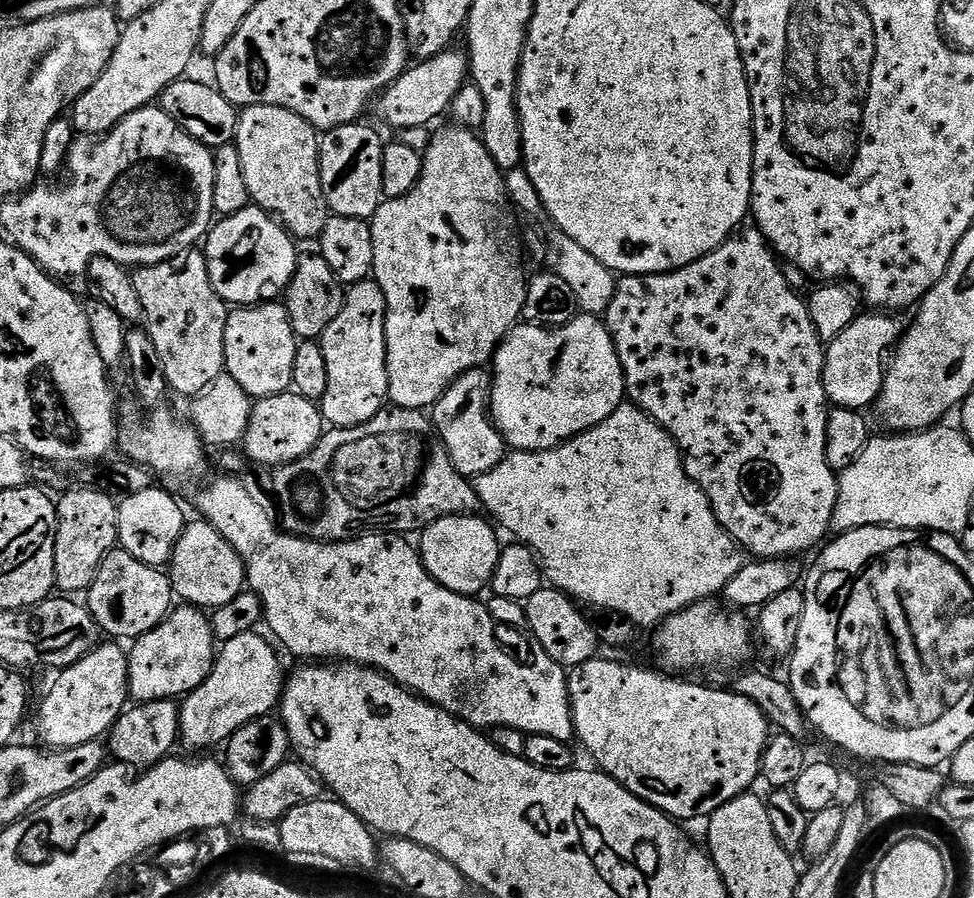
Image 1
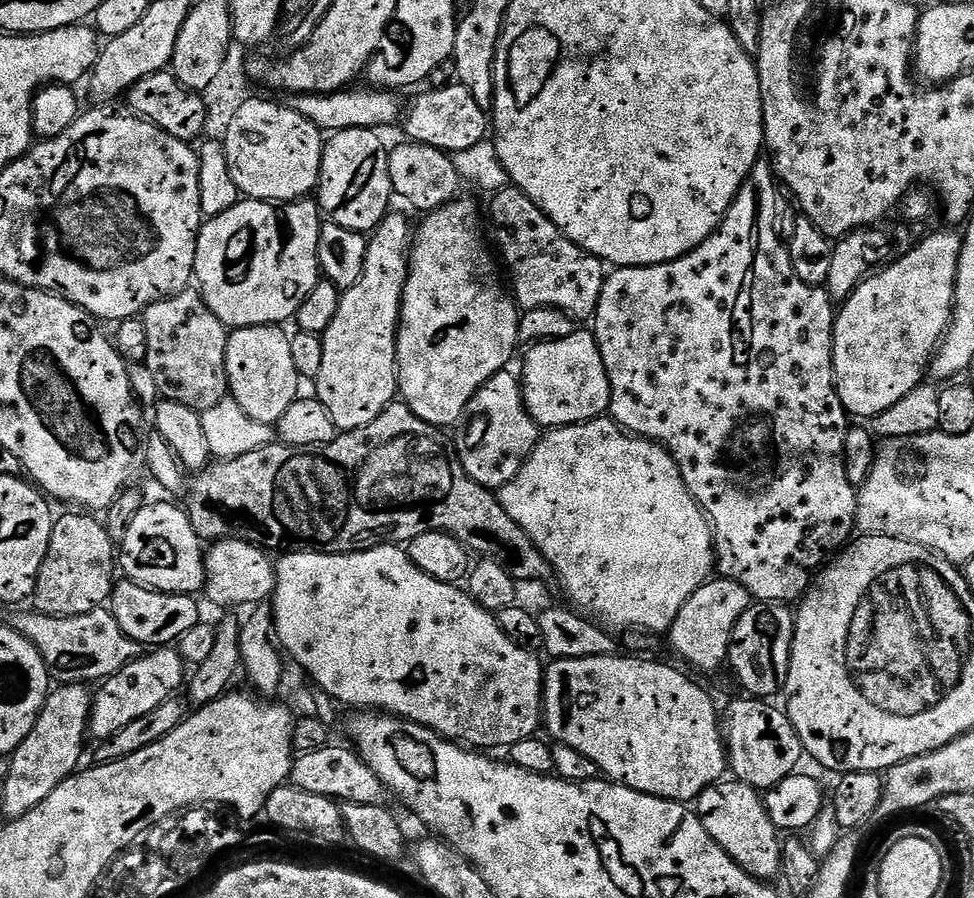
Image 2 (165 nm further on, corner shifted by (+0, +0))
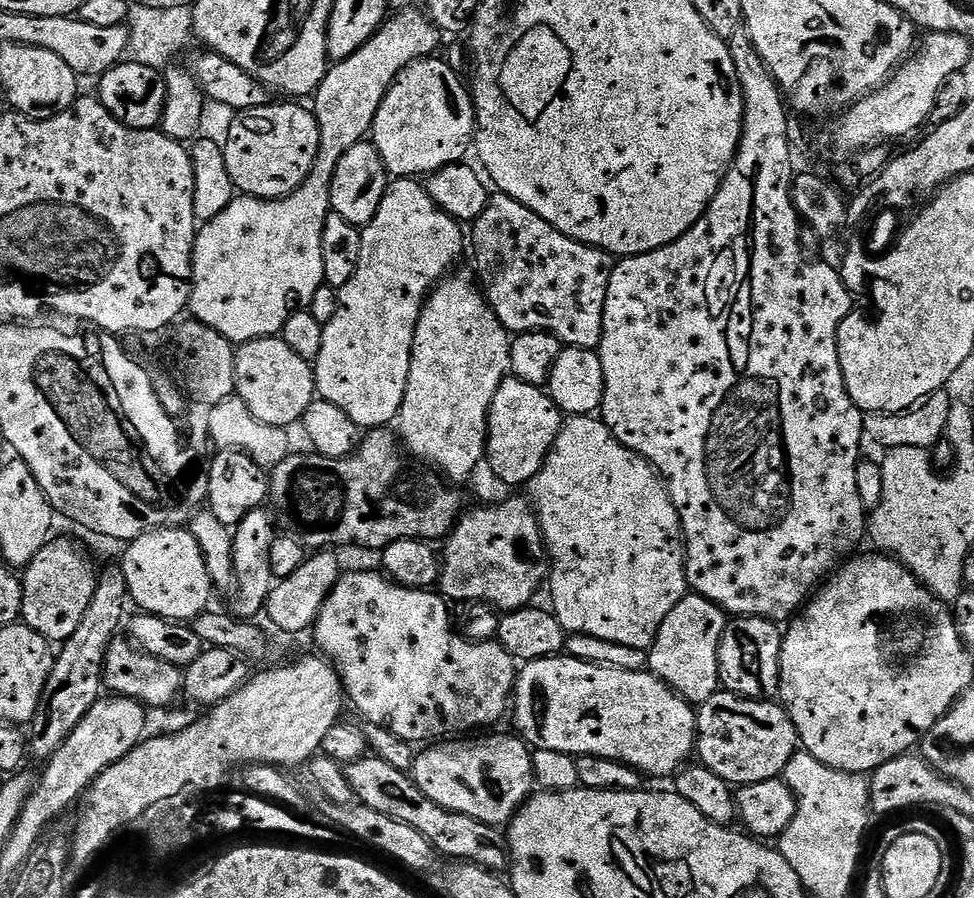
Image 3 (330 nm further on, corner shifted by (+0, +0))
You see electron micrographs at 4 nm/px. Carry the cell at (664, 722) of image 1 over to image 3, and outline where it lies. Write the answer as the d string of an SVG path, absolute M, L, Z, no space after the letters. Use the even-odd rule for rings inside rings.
M567 654L547 656L541 660L530 660L519 669L516 678L514 716L515 712L517 728L515 728L515 731L522 734L523 739L527 741L533 749L541 748L542 750L558 750L562 754L570 754L574 757L597 756L598 758L606 758L607 760L617 760L626 766L630 766L634 771L643 774L645 777L668 775L668 777L671 777L693 759L696 750L697 709L693 707L693 705L689 704L688 701L683 700L681 696L677 696L676 692L672 688L668 687L665 680L659 680L657 676L653 676L652 673L647 670L635 672L634 670L606 668L602 664L582 662L578 658L574 658Z

